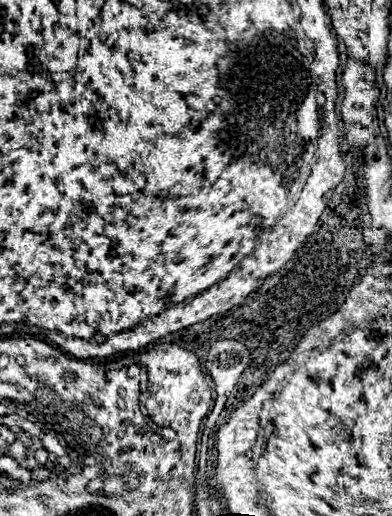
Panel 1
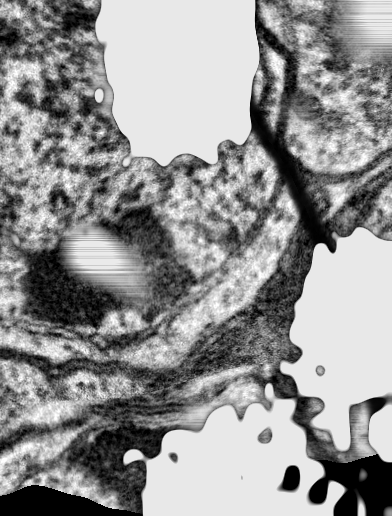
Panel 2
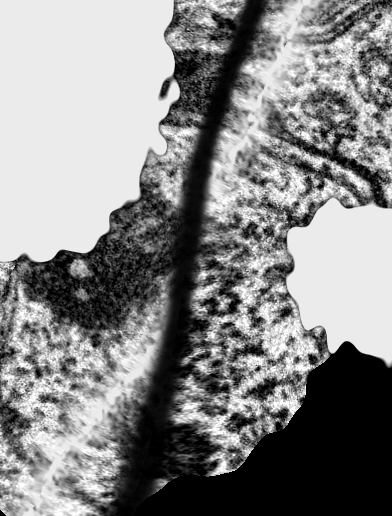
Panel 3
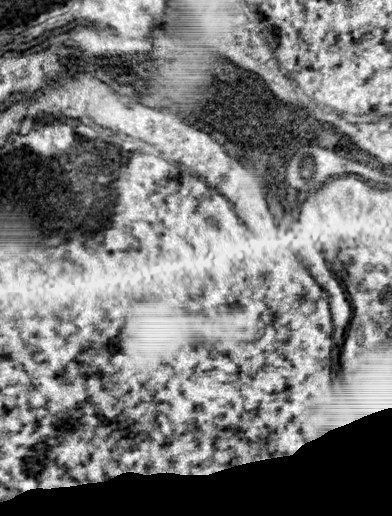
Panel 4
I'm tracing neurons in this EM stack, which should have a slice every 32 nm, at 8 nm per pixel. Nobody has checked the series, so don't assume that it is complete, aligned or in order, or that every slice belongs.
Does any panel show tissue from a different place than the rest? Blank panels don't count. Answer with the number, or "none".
none

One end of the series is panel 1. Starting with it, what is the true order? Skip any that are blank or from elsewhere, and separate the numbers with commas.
1, 4, 2, 3

